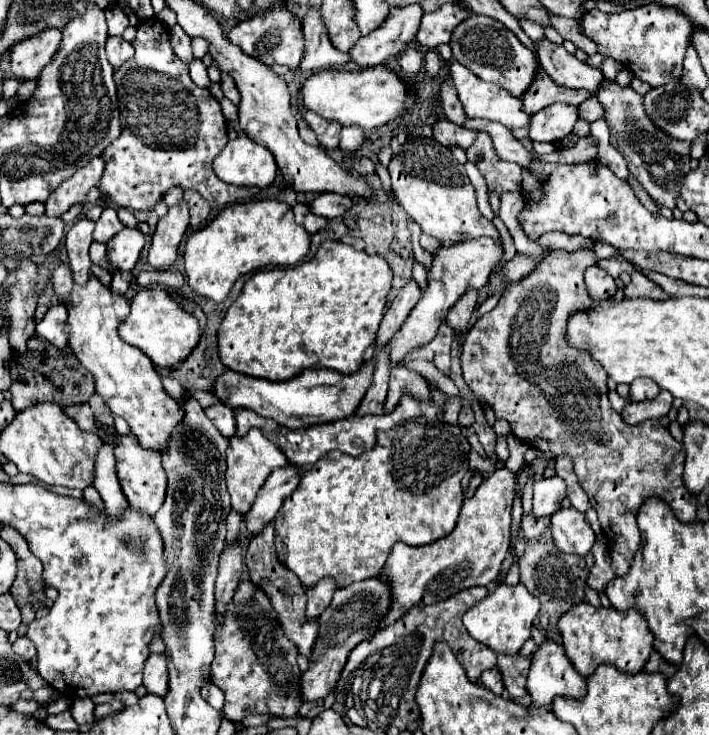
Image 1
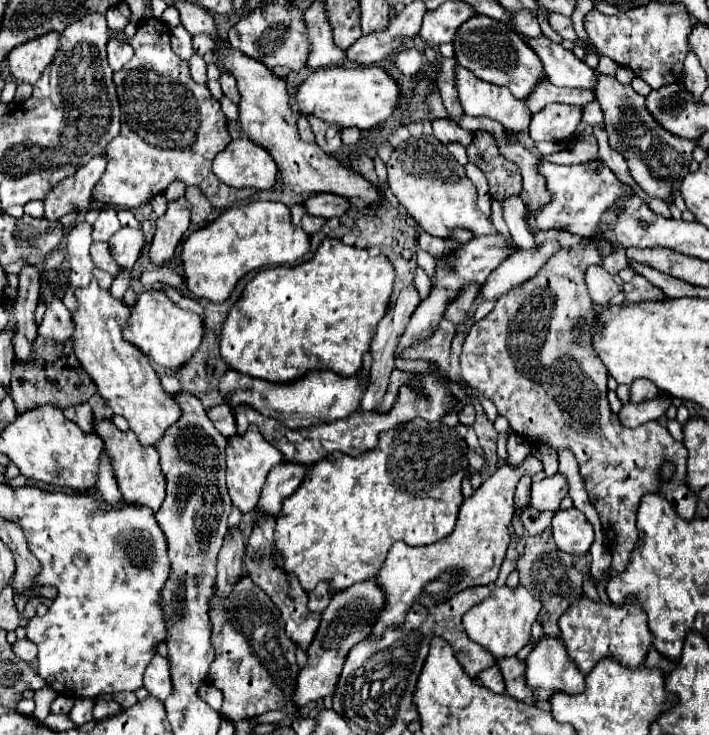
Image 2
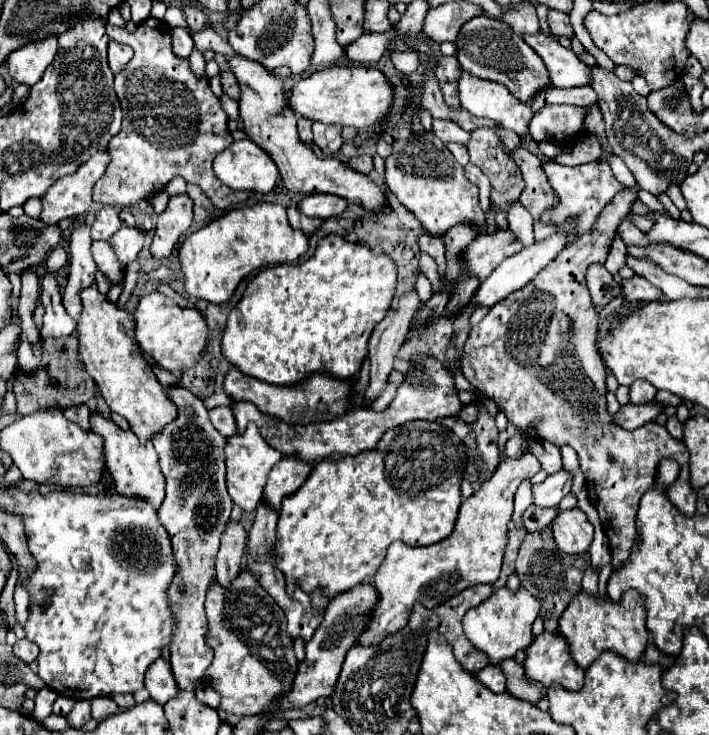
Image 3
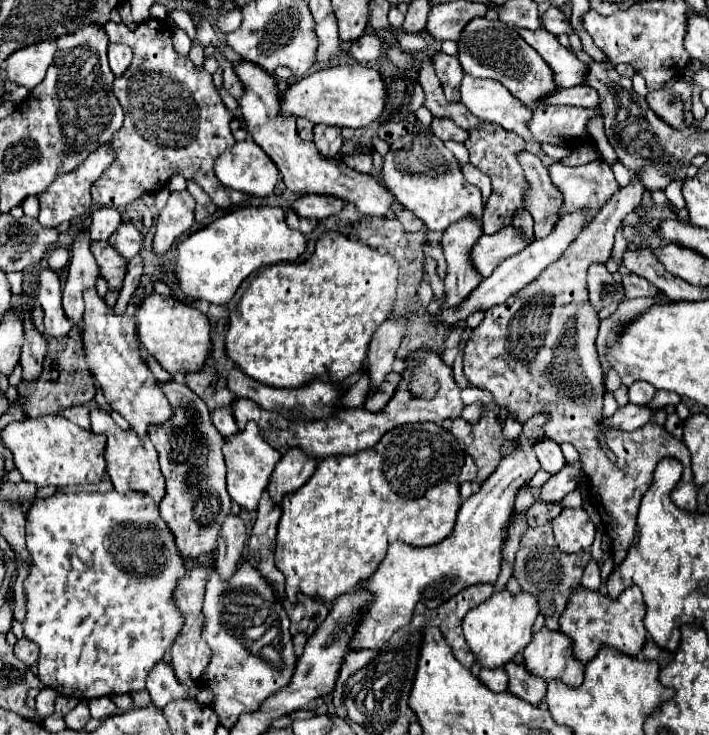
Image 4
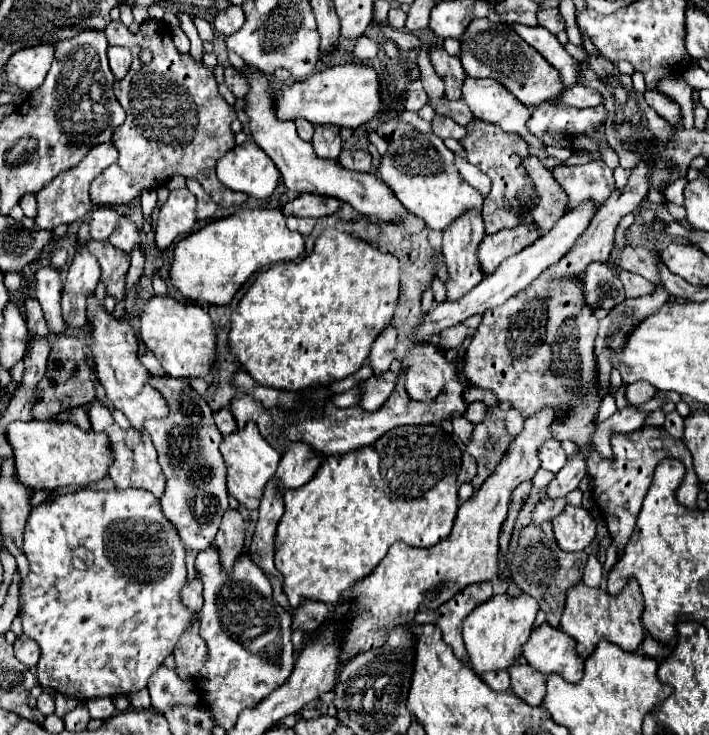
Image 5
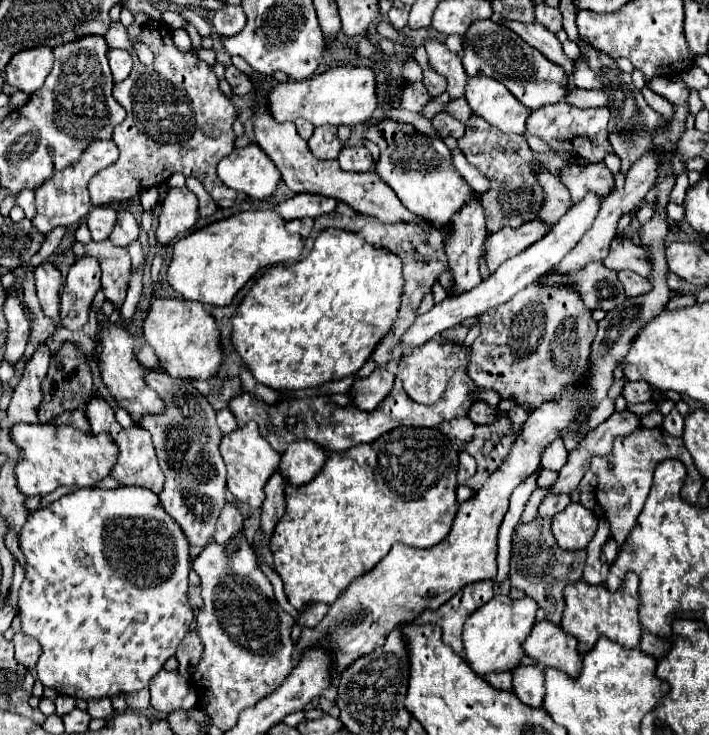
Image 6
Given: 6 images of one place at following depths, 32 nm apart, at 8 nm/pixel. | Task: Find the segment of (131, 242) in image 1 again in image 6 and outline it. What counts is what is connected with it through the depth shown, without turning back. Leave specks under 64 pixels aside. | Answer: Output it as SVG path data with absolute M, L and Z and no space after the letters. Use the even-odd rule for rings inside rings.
M118 212L118 222L116 222L116 228L112 230L112 236L110 236L110 242L114 246L120 246L120 248L128 248L134 240L138 240L138 222L134 220L132 212Z

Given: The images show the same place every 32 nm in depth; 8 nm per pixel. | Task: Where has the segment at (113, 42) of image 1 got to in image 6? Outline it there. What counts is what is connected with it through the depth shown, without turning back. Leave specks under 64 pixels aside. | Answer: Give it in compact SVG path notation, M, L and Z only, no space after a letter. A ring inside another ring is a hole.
M110 48L108 50L108 60L110 60L110 68L112 68L114 82L124 80L128 76L128 72L132 70L132 56L130 56L128 50Z

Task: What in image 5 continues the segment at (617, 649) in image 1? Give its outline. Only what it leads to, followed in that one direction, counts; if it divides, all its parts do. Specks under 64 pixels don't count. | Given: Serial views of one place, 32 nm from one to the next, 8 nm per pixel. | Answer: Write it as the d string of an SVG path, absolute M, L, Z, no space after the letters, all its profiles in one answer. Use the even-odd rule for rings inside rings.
M630 580L628 584L630 586L626 586L618 596L610 596L600 588L582 586L582 582L572 588L572 592L568 592L566 608L560 618L560 630L576 640L576 652L580 658L592 656L600 640L608 640L610 644L620 646L624 652L636 652L642 646L646 636L646 630L642 626L644 598L636 580Z

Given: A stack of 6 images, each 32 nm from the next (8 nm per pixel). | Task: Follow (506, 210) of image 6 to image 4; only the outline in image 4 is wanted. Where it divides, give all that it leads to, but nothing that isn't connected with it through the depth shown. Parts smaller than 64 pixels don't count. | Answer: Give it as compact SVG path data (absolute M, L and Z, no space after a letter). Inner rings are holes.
M496 124L470 128L468 134L470 134L470 138L466 140L464 146L470 152L470 164L478 166L492 180L492 194L490 194L486 210L484 210L484 232L496 234L496 230L510 226L510 216L514 214L516 208L522 206L522 194L528 190L522 168L516 162L516 154L520 150L524 150L524 140L518 134L508 132Z

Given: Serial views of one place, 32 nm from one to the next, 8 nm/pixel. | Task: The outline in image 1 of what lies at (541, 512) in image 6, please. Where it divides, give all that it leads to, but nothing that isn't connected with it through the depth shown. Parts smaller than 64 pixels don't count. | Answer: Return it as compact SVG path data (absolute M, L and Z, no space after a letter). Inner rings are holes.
M530 514L522 516L522 524L520 524L524 538L536 538L536 536L540 536L548 526L550 526L550 520L536 520L536 518L530 516Z

